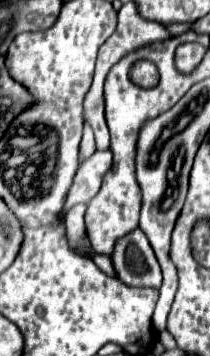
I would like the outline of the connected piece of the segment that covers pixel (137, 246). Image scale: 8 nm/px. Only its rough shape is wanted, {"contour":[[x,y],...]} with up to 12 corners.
{"contour":[[141,230],[117,240],[111,260],[127,286],[161,288],[161,268]]}

